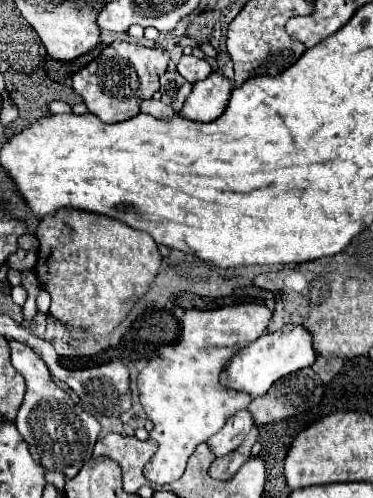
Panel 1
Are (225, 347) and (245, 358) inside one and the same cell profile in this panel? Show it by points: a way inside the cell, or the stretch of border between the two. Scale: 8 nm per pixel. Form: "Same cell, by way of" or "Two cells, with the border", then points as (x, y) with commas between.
Two cells, with the border (219, 375), (225, 369), (227, 362), (240, 349), (251, 345), (252, 341), (262, 336)

